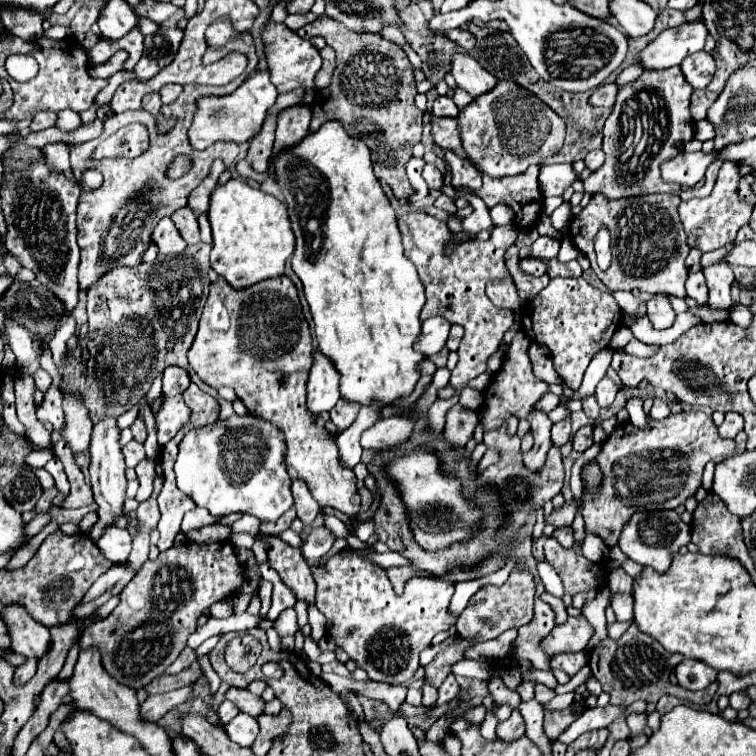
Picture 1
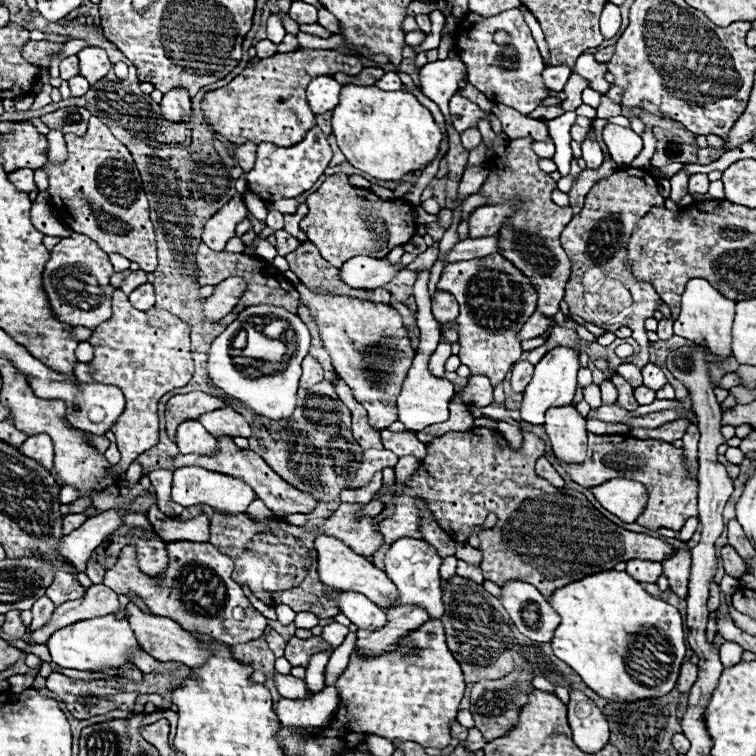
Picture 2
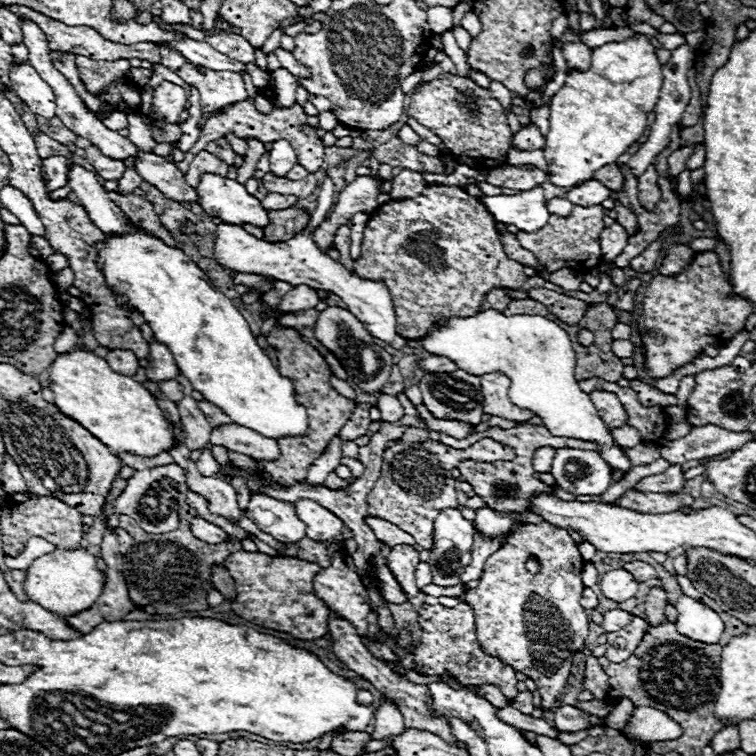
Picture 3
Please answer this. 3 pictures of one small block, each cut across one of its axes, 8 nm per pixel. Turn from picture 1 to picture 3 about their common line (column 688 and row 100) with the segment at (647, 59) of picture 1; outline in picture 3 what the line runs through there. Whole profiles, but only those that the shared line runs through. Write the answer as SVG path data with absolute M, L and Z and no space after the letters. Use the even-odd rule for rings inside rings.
M14 62L10 68L10 80L16 96L20 96L20 100L24 100L24 104L28 104L34 114L44 118L56 116L56 96L52 88L28 62Z

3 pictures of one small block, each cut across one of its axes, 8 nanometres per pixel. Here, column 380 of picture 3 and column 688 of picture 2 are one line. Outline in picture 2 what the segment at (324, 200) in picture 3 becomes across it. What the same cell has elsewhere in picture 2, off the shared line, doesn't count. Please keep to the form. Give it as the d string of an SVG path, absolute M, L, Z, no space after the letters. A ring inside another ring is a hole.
M692 278L686 284L686 290L682 294L682 310L678 320L674 322L674 334L692 340L694 344L706 346L710 354L718 358L728 358L730 352L730 328L734 320L734 302L726 300L718 290L714 290L706 280Z

